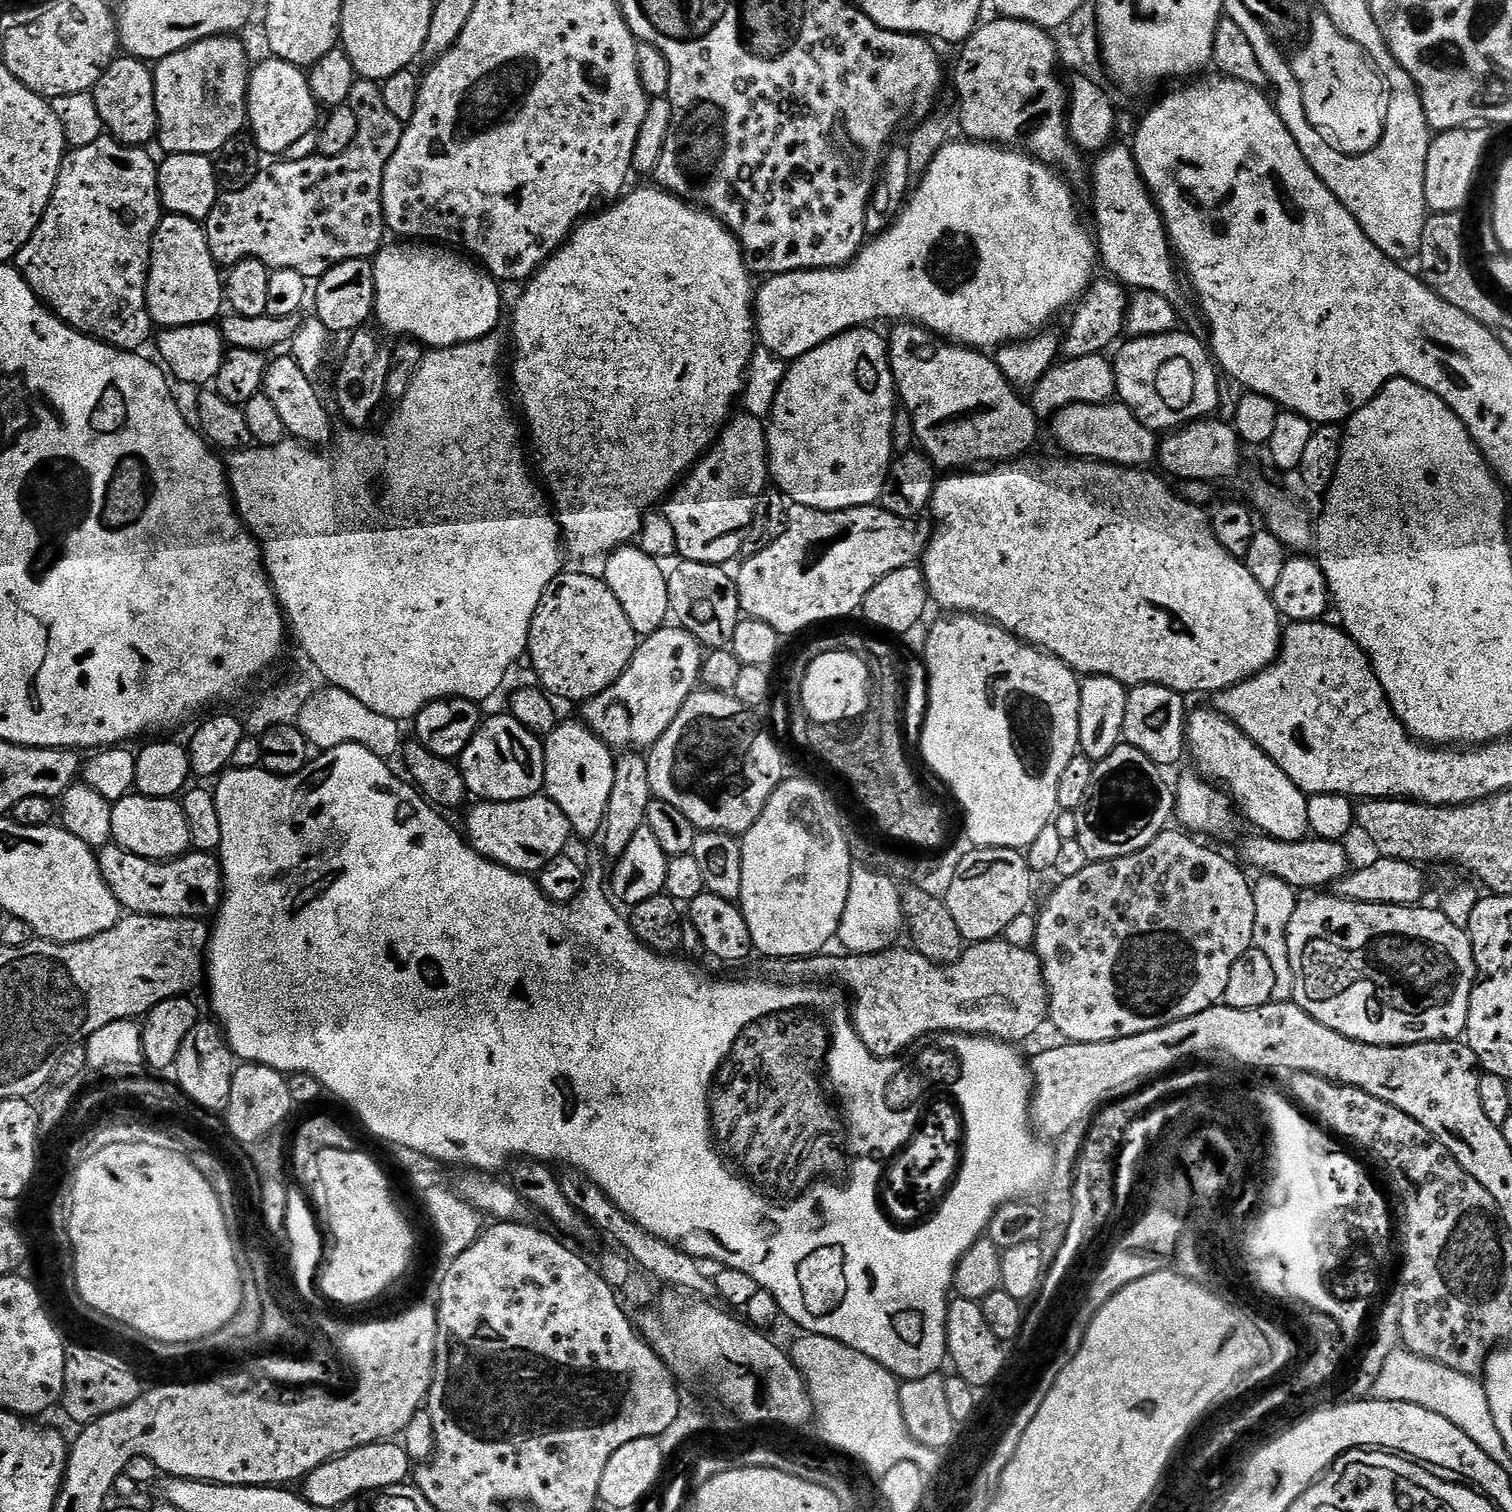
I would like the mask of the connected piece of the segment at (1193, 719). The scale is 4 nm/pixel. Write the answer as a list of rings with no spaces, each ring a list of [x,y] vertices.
[[[1208,708],[1198,709],[1186,720],[1186,752],[1196,763],[1195,771],[1226,790],[1239,807],[1241,804],[1249,822],[1263,835],[1282,842],[1305,839],[1309,835],[1308,796],[1236,724]]]

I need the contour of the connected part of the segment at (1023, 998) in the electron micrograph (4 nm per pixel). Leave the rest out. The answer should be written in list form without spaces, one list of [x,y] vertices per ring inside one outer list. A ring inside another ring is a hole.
[[[1004,938],[981,940],[965,947],[953,964],[931,964],[921,952],[900,947],[869,956],[817,954],[793,958],[779,965],[779,979],[841,984],[836,986],[852,995],[852,1027],[867,1045],[869,1056],[877,1056],[880,1061],[898,1056],[900,1049],[911,1049],[920,1042],[915,1040],[931,1032],[1017,1042],[1026,1039],[1040,1019],[1045,1019],[1048,987],[1044,985],[1040,960],[1027,947],[1007,944]]]

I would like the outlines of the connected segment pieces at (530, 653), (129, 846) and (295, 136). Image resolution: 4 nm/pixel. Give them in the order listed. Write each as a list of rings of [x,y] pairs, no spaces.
[[[561,571],[560,575],[552,579],[550,586],[546,586],[546,594],[542,594],[542,602],[538,602],[538,610],[534,610],[526,656],[532,659],[532,668],[540,679],[538,684],[543,691],[553,697],[583,702],[605,692],[623,674],[632,661],[638,637],[626,614],[622,614],[618,598],[614,598],[599,575],[583,576],[580,572],[568,571]]]
[[[139,794],[123,796],[113,803],[112,840],[136,856],[162,861],[174,860],[184,855],[192,844],[190,826],[187,824],[186,814],[179,799],[163,800]]]
[[[267,58],[260,65],[251,69],[248,78],[248,119],[247,127],[250,129],[251,139],[256,141],[256,147],[261,153],[268,158],[280,158],[285,152],[298,142],[300,138],[305,137],[317,127],[318,116],[316,120],[316,112],[318,113],[318,105],[316,99],[310,94],[310,86],[305,69],[296,68],[290,62],[285,60],[277,60],[275,58]]]

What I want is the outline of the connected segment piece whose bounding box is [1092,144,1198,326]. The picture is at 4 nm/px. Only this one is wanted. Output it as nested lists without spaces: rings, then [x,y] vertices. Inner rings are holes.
[[[1109,145],[1103,152],[1099,153],[1093,160],[1092,166],[1092,200],[1094,202],[1094,216],[1096,218],[1096,237],[1098,258],[1101,265],[1109,271],[1107,272],[1117,283],[1121,283],[1127,289],[1133,291],[1150,291],[1160,294],[1166,298],[1176,310],[1177,319],[1186,326],[1192,326],[1198,320],[1197,311],[1193,305],[1188,304],[1187,298],[1182,295],[1180,284],[1176,272],[1172,266],[1174,261],[1170,242],[1161,218],[1160,210],[1157,207],[1148,187],[1140,176],[1136,160],[1132,156],[1129,145],[1118,146]]]

